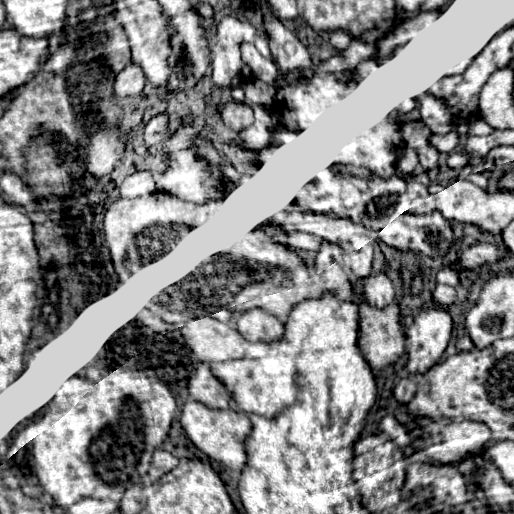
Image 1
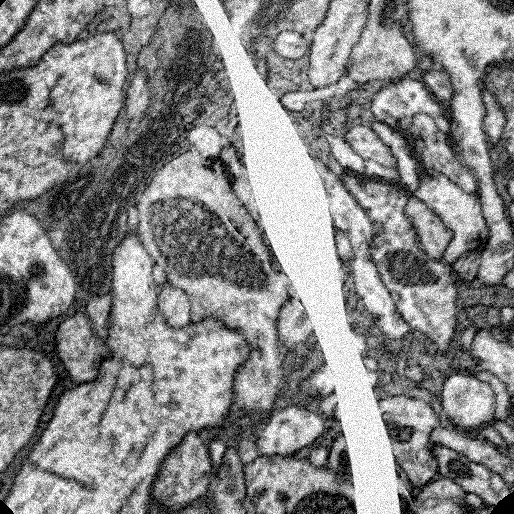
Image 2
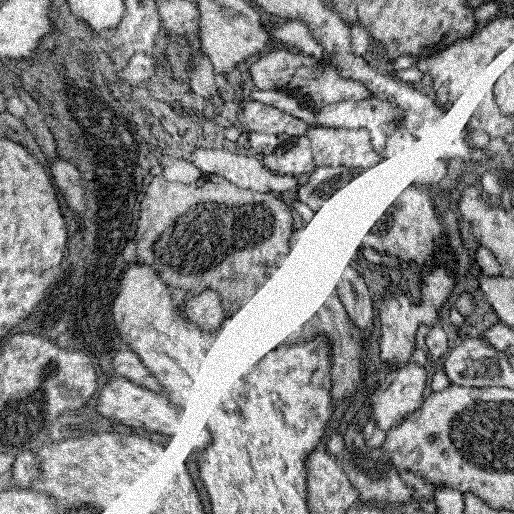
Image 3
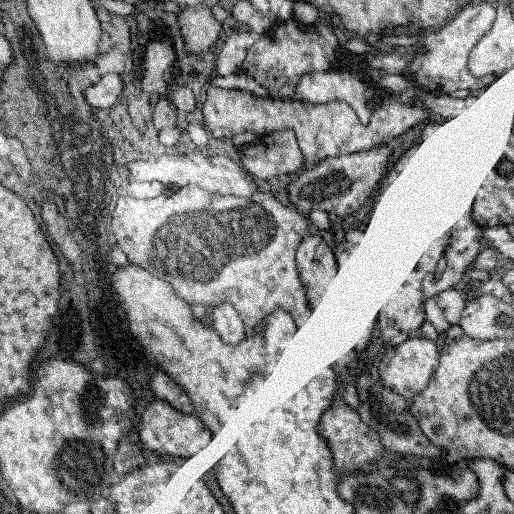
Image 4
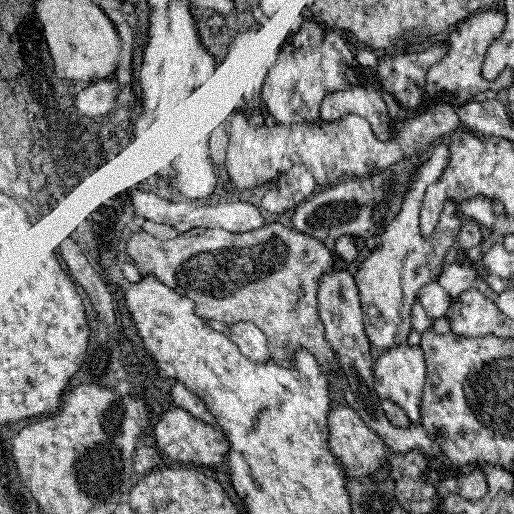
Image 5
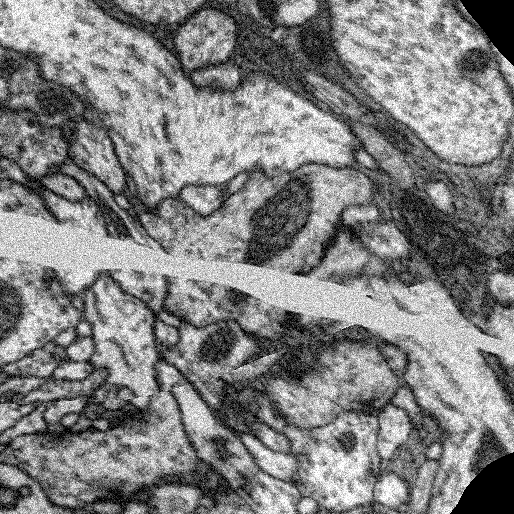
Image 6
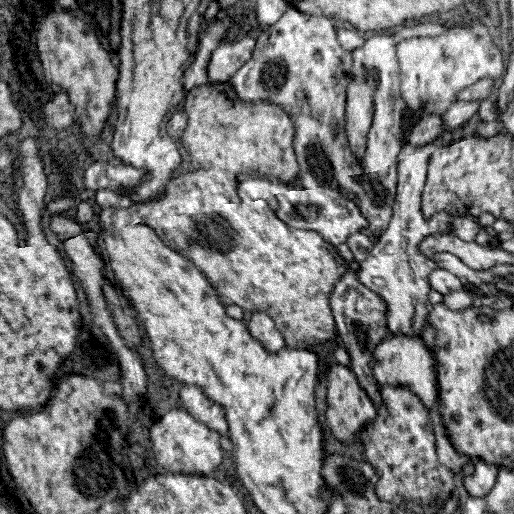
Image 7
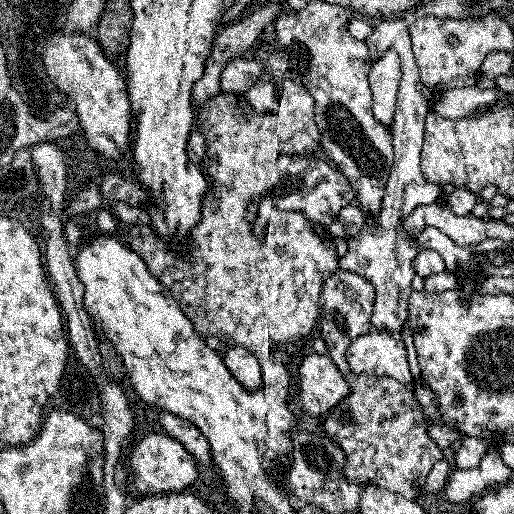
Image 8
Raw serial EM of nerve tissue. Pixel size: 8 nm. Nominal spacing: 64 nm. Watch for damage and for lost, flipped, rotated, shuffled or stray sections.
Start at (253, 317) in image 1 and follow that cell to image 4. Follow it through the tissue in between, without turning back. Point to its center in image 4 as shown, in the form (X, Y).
(225, 320)

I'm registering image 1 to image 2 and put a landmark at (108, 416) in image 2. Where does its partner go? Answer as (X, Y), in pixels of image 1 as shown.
(285, 485)

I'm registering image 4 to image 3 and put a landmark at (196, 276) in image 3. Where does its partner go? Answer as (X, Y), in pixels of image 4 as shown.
(205, 286)

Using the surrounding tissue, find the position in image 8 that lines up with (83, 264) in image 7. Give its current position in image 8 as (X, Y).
(70, 290)

